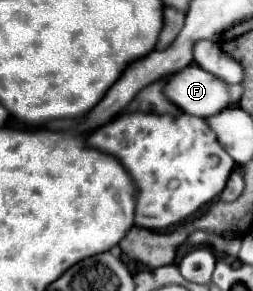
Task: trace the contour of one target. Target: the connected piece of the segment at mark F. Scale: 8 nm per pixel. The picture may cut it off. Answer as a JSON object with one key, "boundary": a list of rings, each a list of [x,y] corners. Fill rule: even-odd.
{"boundary":[[[189,65],[171,75],[165,95],[185,113],[197,117],[211,117],[231,105],[229,85],[199,65]]]}

